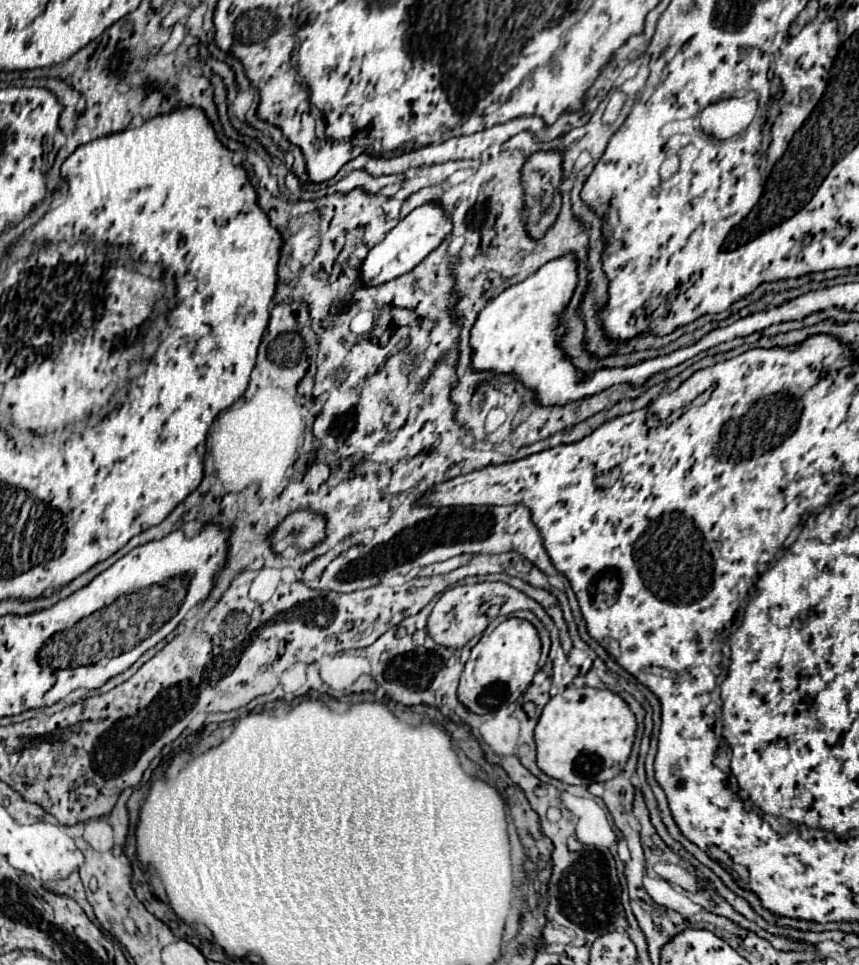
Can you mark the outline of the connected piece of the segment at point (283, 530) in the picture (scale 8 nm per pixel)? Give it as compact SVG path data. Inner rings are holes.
M296 511L288 515L272 535L272 549L282 553L288 545L296 545L300 551L312 549L324 539L324 519L308 511Z

